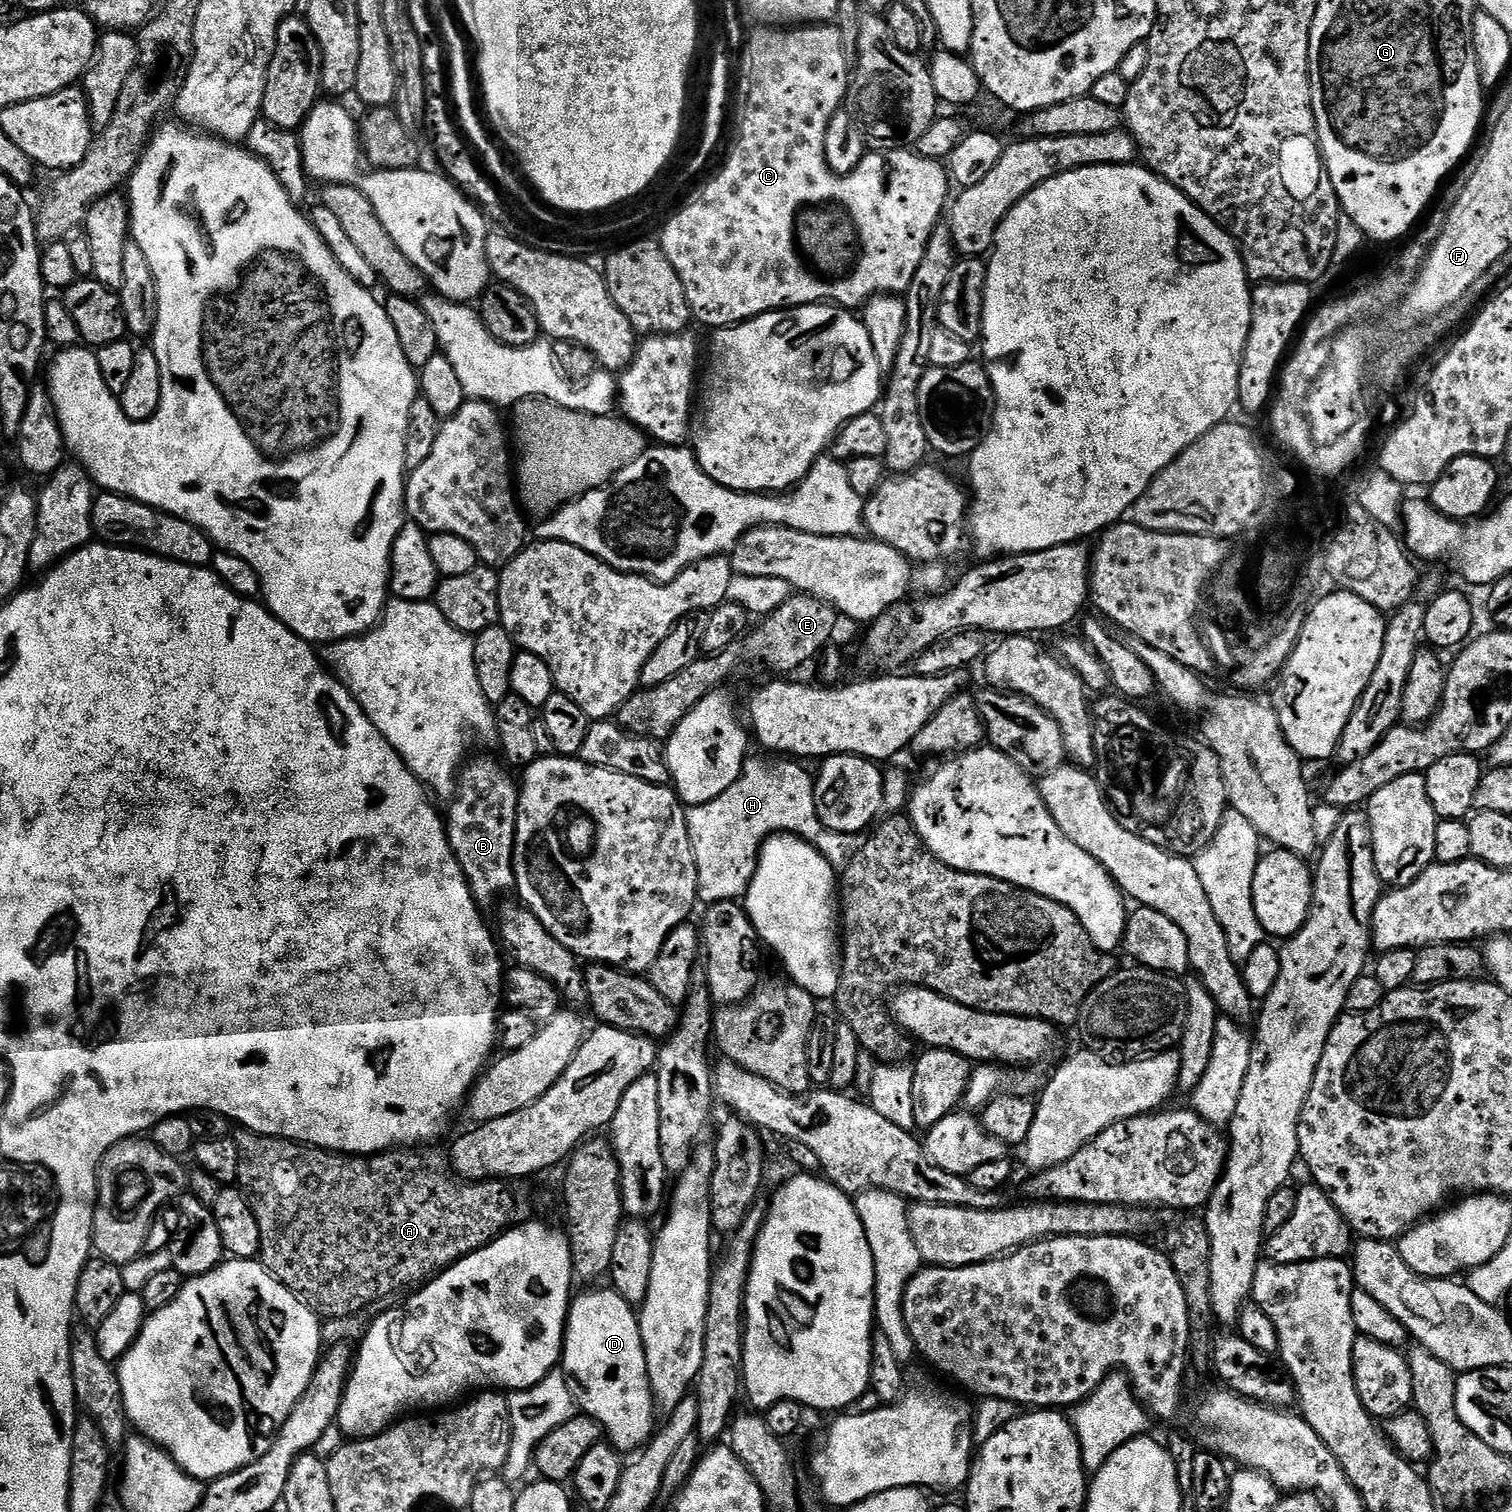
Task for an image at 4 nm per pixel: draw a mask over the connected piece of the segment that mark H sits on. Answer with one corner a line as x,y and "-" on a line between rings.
747,757
734,786
708,803
691,805
687,810
687,834
694,850
695,866
698,870
697,899
704,904
724,900
738,900
747,895
749,884
756,872
760,848
773,834
800,836
816,849
835,868
843,867
852,853
849,835
826,828
818,818
815,781
808,772
794,760
774,764
762,759

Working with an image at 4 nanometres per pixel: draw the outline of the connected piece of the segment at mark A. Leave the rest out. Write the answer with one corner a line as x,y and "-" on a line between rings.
240,1128
237,1133
234,1139
238,1146
238,1187
250,1202
250,1210
254,1210
254,1218
258,1218
260,1235
258,1259
278,1283
288,1287
308,1309
321,1318
329,1316
332,1320
344,1320
347,1316
352,1316
355,1312
360,1312
363,1308
386,1299
391,1292
396,1292
407,1284
419,1285
427,1281
429,1277
447,1268
448,1265
491,1244
514,1220
516,1202
513,1189
505,1181
461,1180
453,1172
449,1157
445,1153
443,1156
442,1153
435,1152
432,1149
435,1147
432,1146
425,1147
424,1153
408,1146
400,1146
395,1150
377,1152
371,1156
353,1156
346,1152
330,1152
327,1148
313,1148
311,1144
301,1144
294,1140
282,1140
278,1136
263,1136
248,1128

